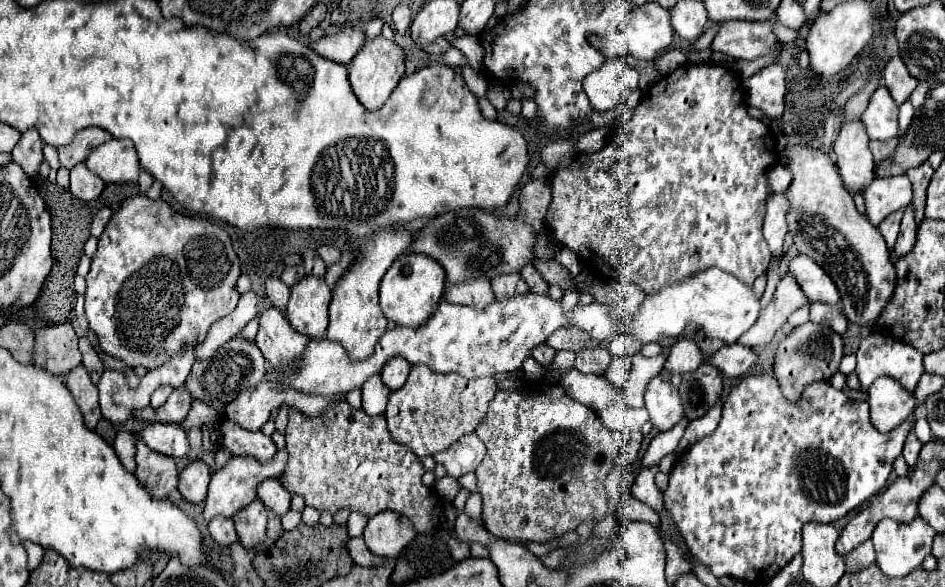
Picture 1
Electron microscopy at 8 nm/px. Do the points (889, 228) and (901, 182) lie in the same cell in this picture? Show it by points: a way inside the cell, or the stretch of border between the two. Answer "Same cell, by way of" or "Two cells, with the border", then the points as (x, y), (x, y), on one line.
Two cells, with the border (878, 227), (889, 215), (892, 215), (895, 211), (904, 210)

